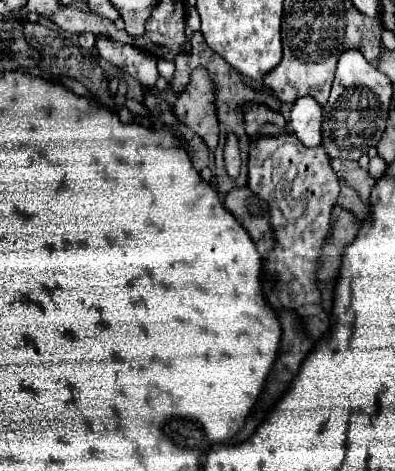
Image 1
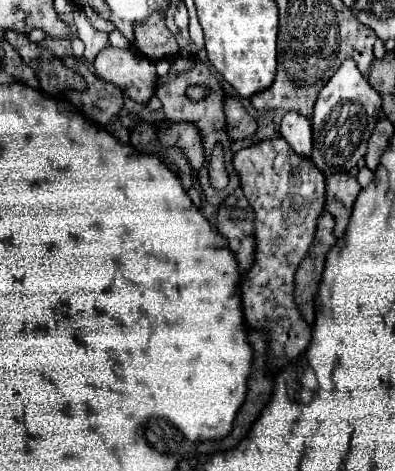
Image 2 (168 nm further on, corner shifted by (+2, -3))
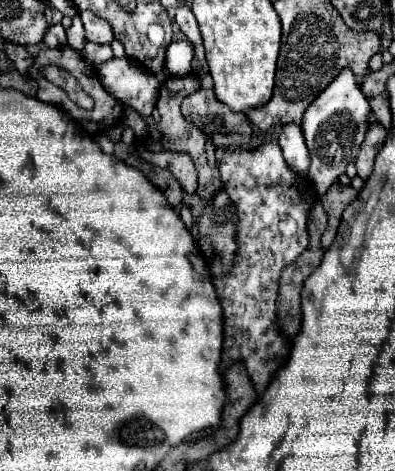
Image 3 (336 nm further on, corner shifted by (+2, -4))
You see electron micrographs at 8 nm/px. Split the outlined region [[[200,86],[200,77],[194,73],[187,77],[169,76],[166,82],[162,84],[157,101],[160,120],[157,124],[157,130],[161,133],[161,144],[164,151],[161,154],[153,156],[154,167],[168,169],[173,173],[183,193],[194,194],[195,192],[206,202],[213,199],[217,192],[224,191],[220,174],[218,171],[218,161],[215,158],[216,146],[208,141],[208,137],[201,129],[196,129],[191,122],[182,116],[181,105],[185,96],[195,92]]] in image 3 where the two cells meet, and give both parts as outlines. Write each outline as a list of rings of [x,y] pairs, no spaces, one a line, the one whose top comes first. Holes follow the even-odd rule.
[[[194,73],[188,74],[187,77],[168,77],[166,82],[162,84],[162,90],[157,101],[158,112],[160,112],[157,130],[161,133],[160,143],[163,144],[164,151],[186,153],[188,157],[191,157],[198,177],[196,193],[201,199],[208,202],[210,199],[213,199],[213,196],[217,192],[224,191],[222,182],[220,181],[218,161],[215,158],[216,146],[208,141],[208,137],[201,129],[196,129],[196,126],[192,126],[191,122],[182,116],[180,109],[185,96],[195,92],[199,86],[200,77],[197,77]]]
[[[161,151],[161,154],[153,156],[154,167],[168,169],[173,173],[183,193],[194,194],[198,185],[196,168],[193,165],[191,157],[186,153],[170,153],[170,151]]]

